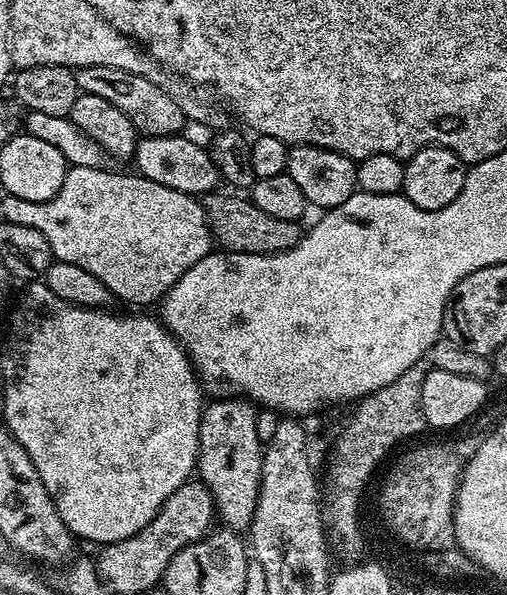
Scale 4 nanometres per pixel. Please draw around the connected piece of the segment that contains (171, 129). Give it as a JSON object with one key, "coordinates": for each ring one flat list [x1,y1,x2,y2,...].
{"coordinates":[[76,67,73,72,81,94,104,97,104,101,112,101,112,105,116,105,116,109,120,109,120,113,124,113,128,121,132,121,135,131,143,136,176,135,183,130,182,126,187,126,188,120,180,105,176,105,176,101,172,101,172,97,168,97,164,89,152,85,148,77,111,67]]}

